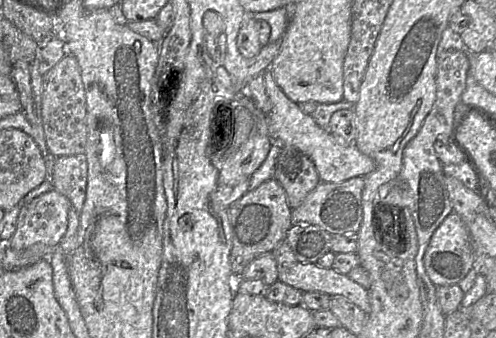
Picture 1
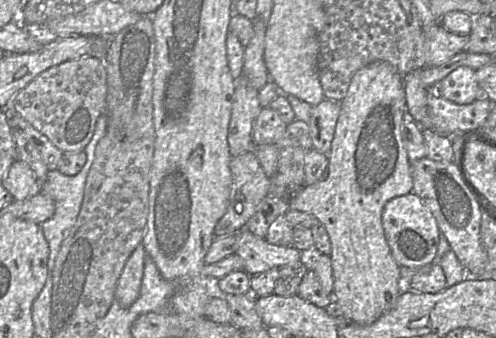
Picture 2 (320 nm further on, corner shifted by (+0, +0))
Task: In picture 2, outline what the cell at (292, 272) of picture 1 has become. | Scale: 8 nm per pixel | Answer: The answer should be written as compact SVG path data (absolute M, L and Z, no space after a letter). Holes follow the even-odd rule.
M246 228L237 234L236 253L244 262L244 271L250 276L274 267L282 267L302 259L302 254L294 247L270 244L265 238L253 235Z

